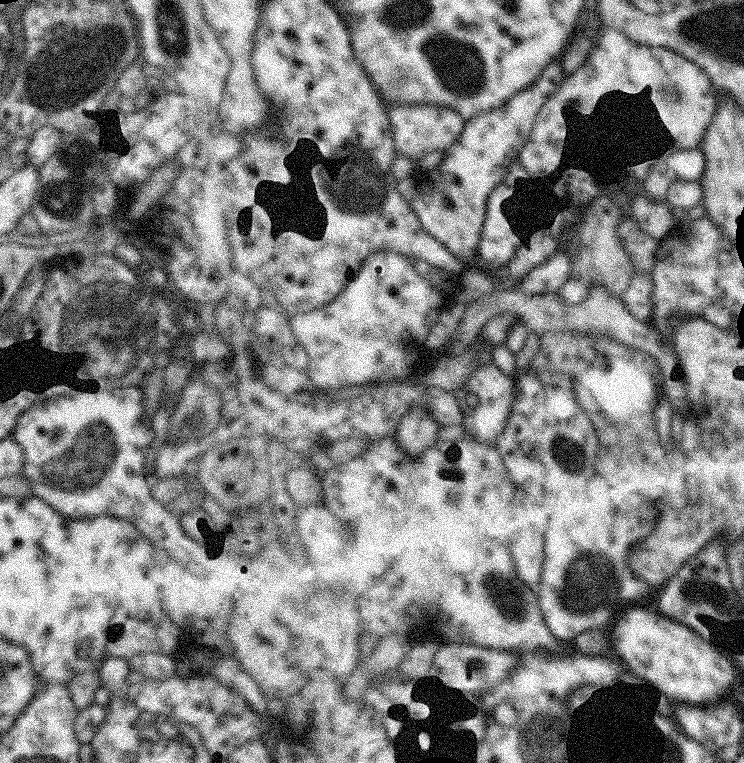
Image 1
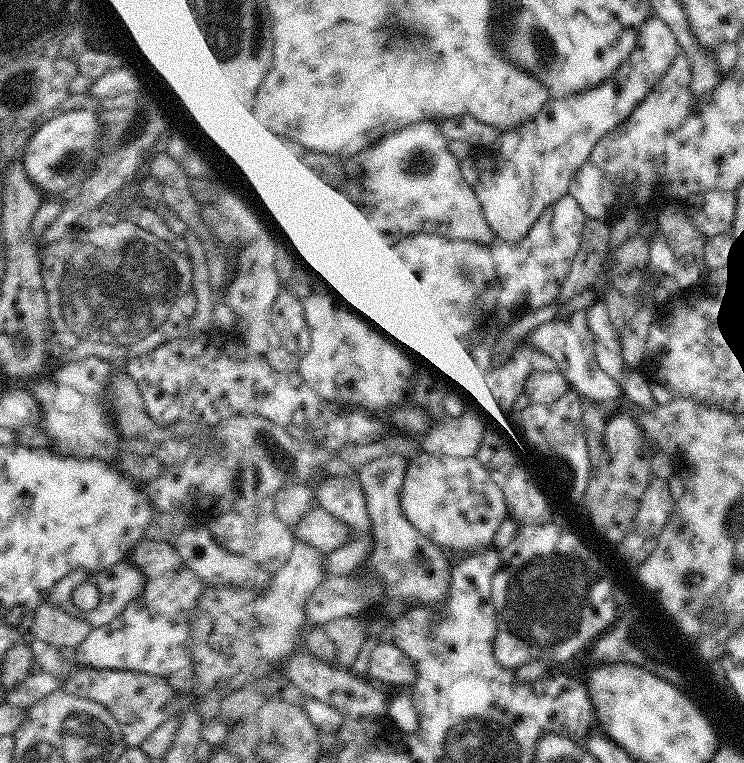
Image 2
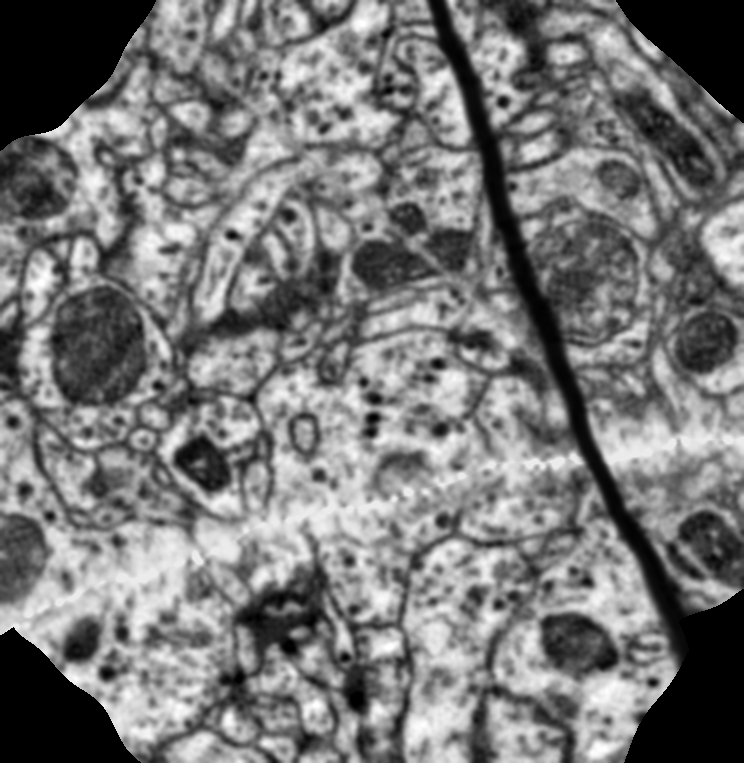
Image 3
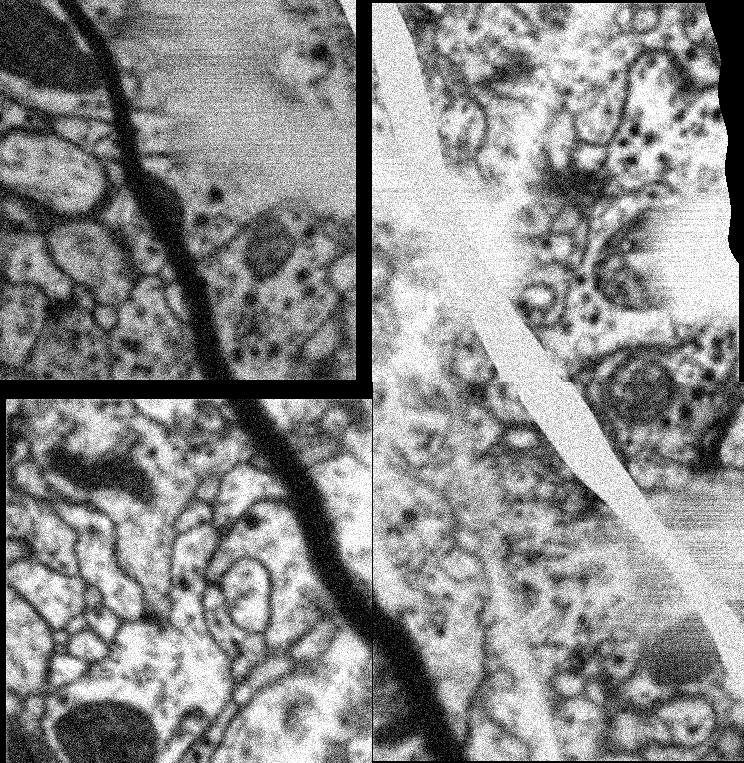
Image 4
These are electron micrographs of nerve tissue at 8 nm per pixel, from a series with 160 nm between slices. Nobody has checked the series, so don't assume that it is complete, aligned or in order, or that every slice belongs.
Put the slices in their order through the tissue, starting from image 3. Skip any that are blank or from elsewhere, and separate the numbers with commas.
3, 2, 1, 4

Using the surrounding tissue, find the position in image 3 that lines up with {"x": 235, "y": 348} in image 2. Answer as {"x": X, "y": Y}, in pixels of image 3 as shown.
{"x": 506, "y": 303}

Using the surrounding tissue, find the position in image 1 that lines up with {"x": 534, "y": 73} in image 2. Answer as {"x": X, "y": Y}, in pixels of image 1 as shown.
{"x": 442, "y": 83}

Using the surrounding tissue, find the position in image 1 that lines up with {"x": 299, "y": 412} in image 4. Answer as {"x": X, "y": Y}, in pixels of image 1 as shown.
{"x": 369, "y": 415}

